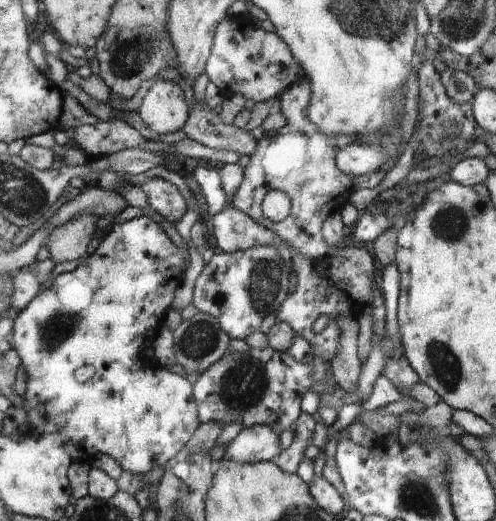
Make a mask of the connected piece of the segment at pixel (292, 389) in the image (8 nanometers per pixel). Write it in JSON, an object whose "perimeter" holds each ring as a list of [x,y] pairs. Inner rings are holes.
{"perimeter":[[[250,348],[248,352],[235,352],[229,349],[223,358],[212,364],[193,387],[193,396],[200,409],[201,424],[219,423],[227,426],[232,422],[240,424],[243,429],[252,426],[268,426],[280,436],[285,430],[295,434],[298,418],[301,417],[301,402],[303,395],[315,384],[315,371],[310,361],[301,362],[290,355],[289,350],[273,350],[266,348]]]}

